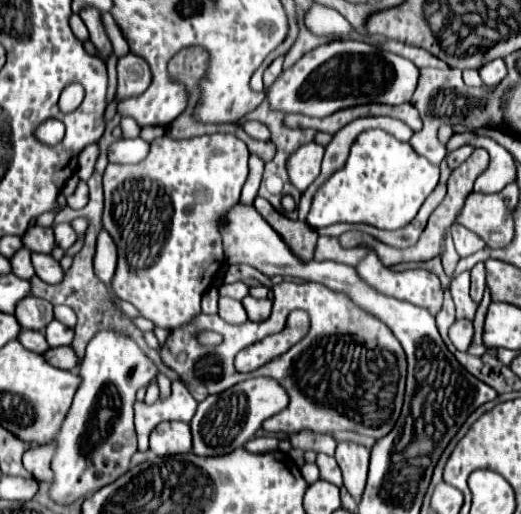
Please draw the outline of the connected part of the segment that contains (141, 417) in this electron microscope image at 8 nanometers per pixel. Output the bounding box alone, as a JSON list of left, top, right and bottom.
[135,380,197,451]

